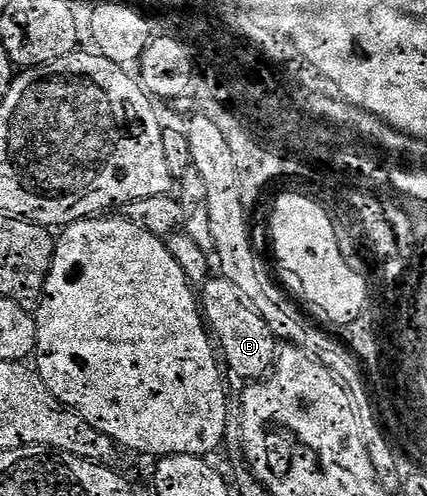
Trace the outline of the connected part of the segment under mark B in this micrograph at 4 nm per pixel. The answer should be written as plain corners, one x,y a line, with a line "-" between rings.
222,276
208,278
201,287
201,310
221,351
226,369
228,366
237,377
247,378
243,380
262,380
271,373
277,357
275,334
269,324
261,320
261,312
257,312
257,308
249,304
245,292
241,292
241,288
233,284
233,280

